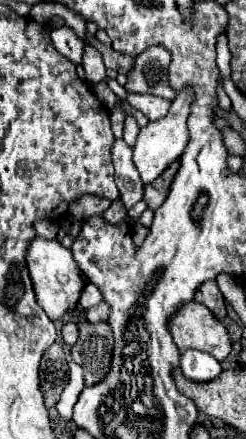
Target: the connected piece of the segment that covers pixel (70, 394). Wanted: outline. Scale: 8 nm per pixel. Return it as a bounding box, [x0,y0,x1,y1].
[56,362,84,420]

